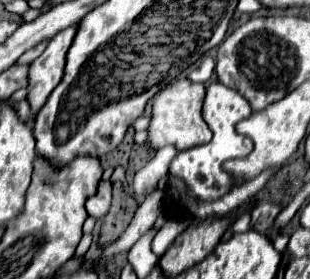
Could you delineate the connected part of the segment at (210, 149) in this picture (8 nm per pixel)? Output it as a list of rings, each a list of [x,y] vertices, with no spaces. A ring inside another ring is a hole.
[[[211,81],[211,83],[207,83],[207,93],[205,93],[201,115],[203,115],[205,123],[209,125],[209,129],[213,131],[213,139],[205,145],[197,145],[193,149],[179,151],[179,155],[171,161],[169,173],[175,177],[181,177],[189,185],[189,189],[195,197],[219,199],[221,195],[231,191],[231,185],[233,185],[231,175],[221,169],[223,161],[235,159],[235,157],[245,157],[253,149],[253,143],[245,135],[239,135],[235,131],[235,125],[241,119],[247,119],[251,115],[251,107],[249,107],[247,99],[243,99],[243,95],[239,95],[235,89],[223,87],[223,83],[219,83],[219,81]]]

